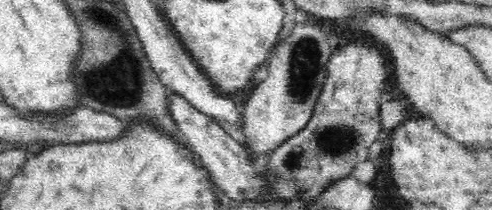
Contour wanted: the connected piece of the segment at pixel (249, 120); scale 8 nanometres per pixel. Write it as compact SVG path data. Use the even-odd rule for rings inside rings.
M310 17L307 21L295 24L293 33L284 40L277 40L271 56L267 62L267 78L252 89L252 93L244 104L242 112L243 145L248 150L250 160L259 165L271 155L271 153L281 146L285 140L301 132L302 128L311 120L317 100L322 93L323 84L327 76L327 66L331 58L331 49L329 49L329 40L325 32L321 30L319 24L314 23Z

